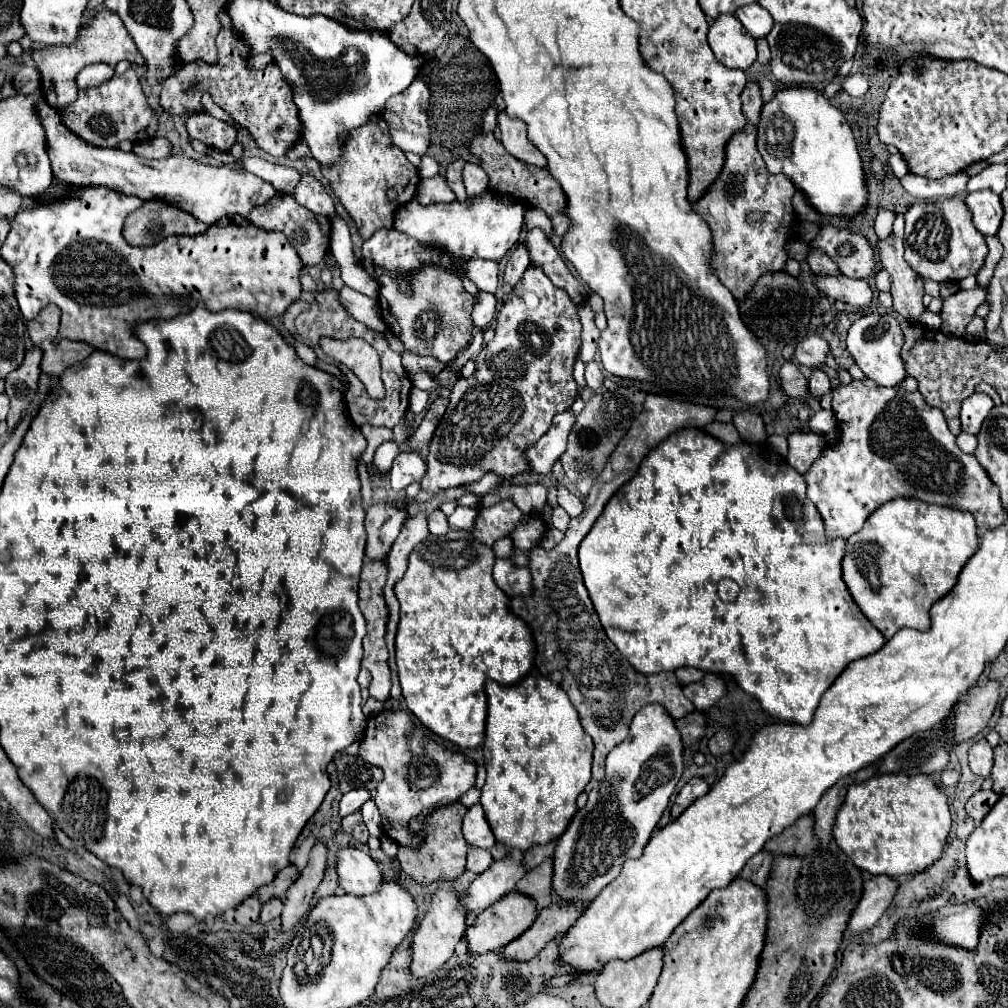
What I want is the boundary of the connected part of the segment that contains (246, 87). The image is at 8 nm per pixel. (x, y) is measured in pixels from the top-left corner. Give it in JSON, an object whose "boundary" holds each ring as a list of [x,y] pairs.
{"boundary":[[[225,9],[219,13],[219,19],[221,19],[221,31],[215,39],[217,63],[209,65],[203,61],[195,61],[181,65],[181,69],[163,83],[161,107],[171,115],[203,111],[201,93],[209,91],[213,95],[215,105],[227,111],[241,127],[249,129],[249,133],[255,137],[257,145],[263,151],[267,151],[273,157],[285,157],[287,147],[291,147],[291,143],[295,143],[295,139],[301,133],[299,113],[291,99],[291,85],[285,83],[275,63],[267,65],[263,71],[251,71],[247,67],[247,57],[249,57],[247,47],[243,47],[243,43],[235,39]]]}

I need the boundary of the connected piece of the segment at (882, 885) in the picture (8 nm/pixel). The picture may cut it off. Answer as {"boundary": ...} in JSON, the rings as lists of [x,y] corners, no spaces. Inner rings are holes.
{"boundary":[[[887,875],[871,877],[869,881],[865,881],[863,897],[861,897],[859,905],[855,907],[849,927],[847,927],[849,935],[871,929],[881,919],[881,915],[889,909],[897,889],[899,889],[899,883]]]}

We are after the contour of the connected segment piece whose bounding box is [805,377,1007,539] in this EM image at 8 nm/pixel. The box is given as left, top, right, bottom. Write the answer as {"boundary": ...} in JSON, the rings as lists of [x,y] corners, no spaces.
{"boundary":[[[865,377],[861,381],[853,379],[847,385],[835,387],[831,395],[837,427],[841,429],[841,439],[839,443],[827,445],[823,451],[823,459],[819,459],[819,463],[815,463],[815,467],[805,475],[807,497],[817,505],[819,513],[823,515],[827,537],[849,539],[853,533],[859,531],[859,527],[863,527],[875,507],[887,503],[887,499],[897,497],[909,497],[925,503],[969,511],[977,521],[979,535],[985,529],[997,529],[1007,521],[1007,509],[1003,507],[999,499],[999,489],[989,479],[987,471],[973,455],[967,455],[957,447],[955,435],[951,435],[951,431],[947,429],[943,413],[927,405],[919,391],[907,393],[901,387],[881,387]]]}

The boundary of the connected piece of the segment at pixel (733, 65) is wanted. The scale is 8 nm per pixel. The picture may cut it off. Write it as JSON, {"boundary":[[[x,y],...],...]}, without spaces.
{"boundary":[[[723,15],[723,19],[715,19],[715,23],[711,23],[709,47],[727,69],[739,69],[747,73],[757,61],[755,39],[743,31],[743,25],[737,17]]]}

